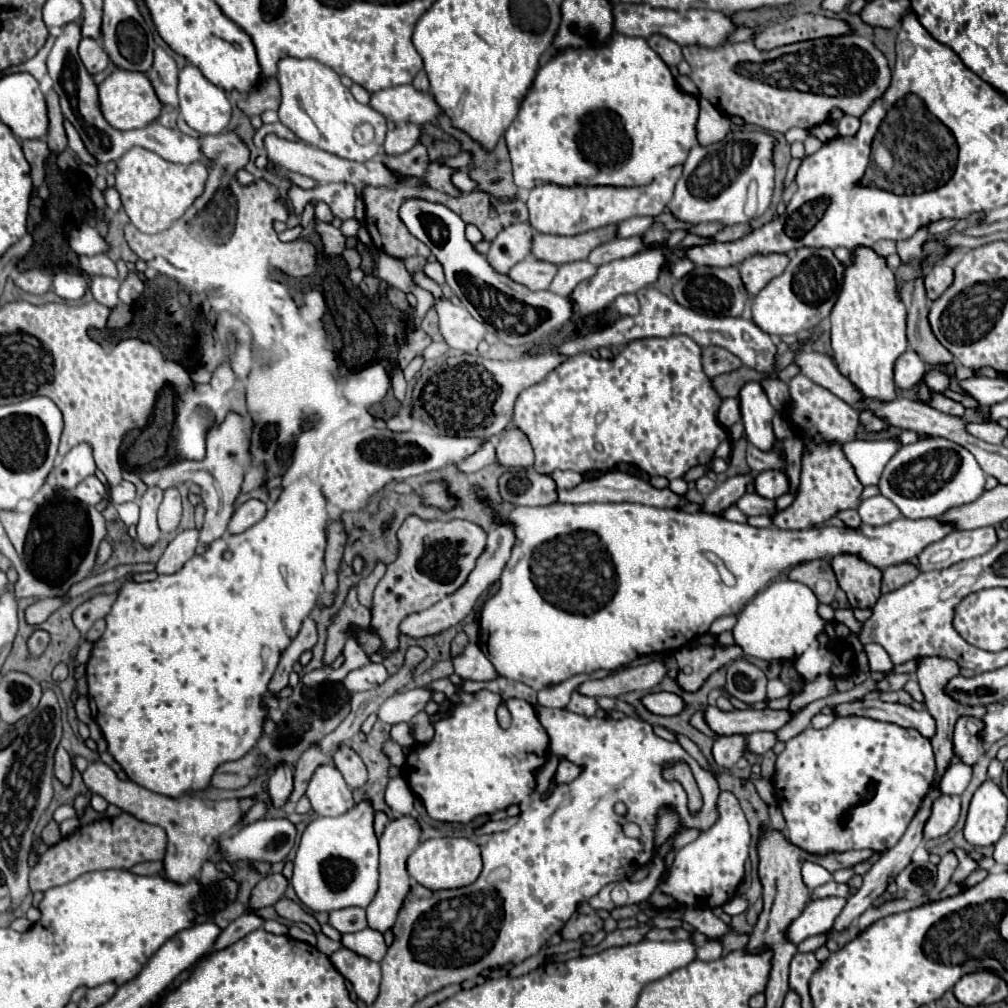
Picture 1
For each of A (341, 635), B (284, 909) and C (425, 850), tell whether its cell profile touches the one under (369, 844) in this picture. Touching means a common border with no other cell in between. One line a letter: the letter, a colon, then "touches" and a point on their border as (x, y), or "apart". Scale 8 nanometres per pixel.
A: apart
B: touches (303, 905)
C: apart

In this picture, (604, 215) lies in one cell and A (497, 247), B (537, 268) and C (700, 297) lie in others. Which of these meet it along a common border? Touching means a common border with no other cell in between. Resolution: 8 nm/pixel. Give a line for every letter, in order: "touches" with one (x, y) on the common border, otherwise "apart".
A: touches (531, 225)
B: apart
C: apart

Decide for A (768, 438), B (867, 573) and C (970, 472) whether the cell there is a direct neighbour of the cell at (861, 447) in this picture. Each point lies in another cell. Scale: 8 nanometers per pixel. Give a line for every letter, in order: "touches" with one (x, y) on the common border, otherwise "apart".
A: apart
B: apart
C: touches (887, 462)

